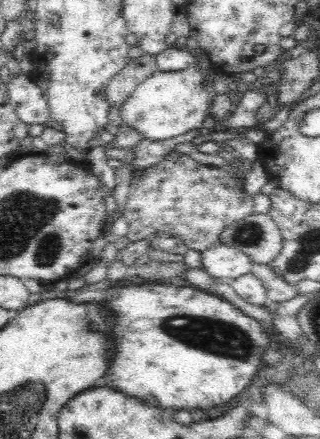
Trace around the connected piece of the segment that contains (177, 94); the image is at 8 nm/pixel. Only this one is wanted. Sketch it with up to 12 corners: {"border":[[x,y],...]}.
{"border":[[198,67],[157,72],[119,107],[142,140],[212,122]]}

